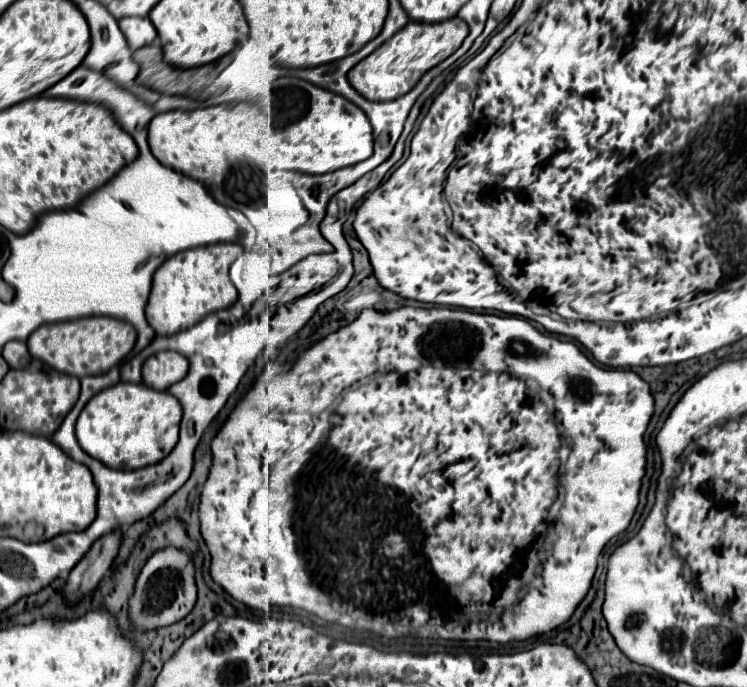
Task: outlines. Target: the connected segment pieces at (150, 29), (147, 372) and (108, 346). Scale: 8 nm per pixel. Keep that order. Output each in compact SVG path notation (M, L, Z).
M122 18L122 20L118 20L118 26L120 26L122 34L126 36L130 50L148 46L156 38L156 30L148 18Z
M158 352L150 356L142 366L142 382L148 388L168 390L180 382L188 372L188 360L178 352Z
M90 316L70 322L44 324L36 332L32 332L26 344L34 358L46 362L58 372L84 378L84 376L96 376L100 372L108 372L110 368L118 366L130 354L134 342L136 342L136 330L132 324L108 316Z

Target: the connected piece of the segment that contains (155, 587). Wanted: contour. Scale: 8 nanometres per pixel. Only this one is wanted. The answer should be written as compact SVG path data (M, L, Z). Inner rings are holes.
M164 548L156 552L138 574L134 592L128 600L128 618L132 630L156 630L180 622L196 604L194 564L188 552L178 548Z

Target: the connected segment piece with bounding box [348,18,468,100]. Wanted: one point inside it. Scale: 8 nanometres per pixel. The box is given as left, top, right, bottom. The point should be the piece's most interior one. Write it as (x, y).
(390, 71)

